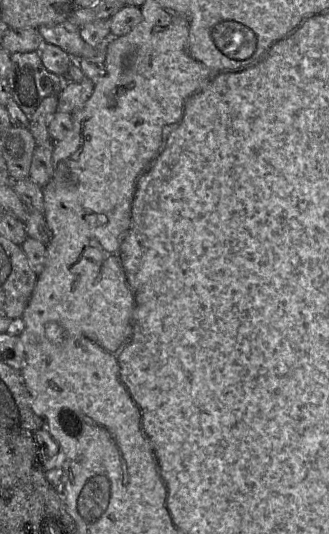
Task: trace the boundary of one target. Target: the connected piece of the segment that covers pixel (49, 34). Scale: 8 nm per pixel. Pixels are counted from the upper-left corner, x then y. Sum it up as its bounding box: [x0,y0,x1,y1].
[37,21,115,63]

